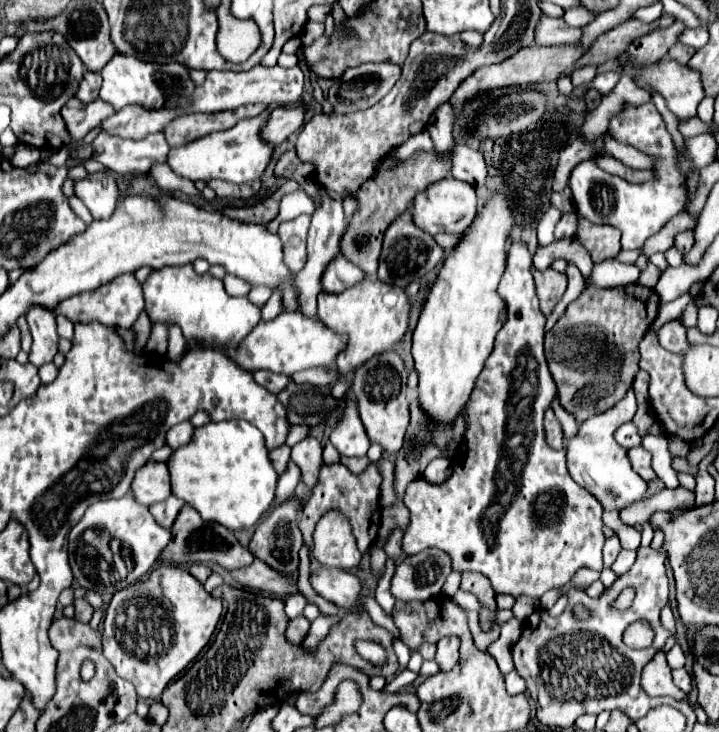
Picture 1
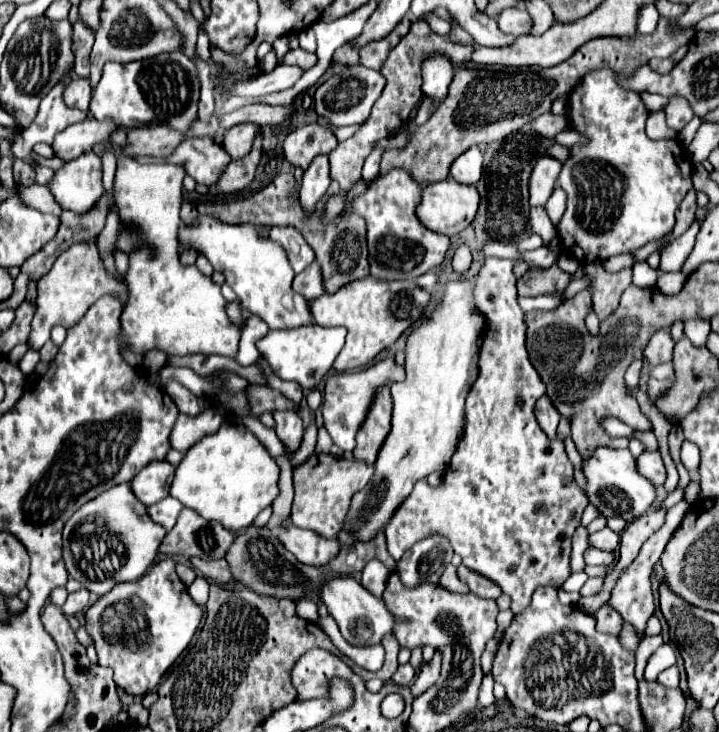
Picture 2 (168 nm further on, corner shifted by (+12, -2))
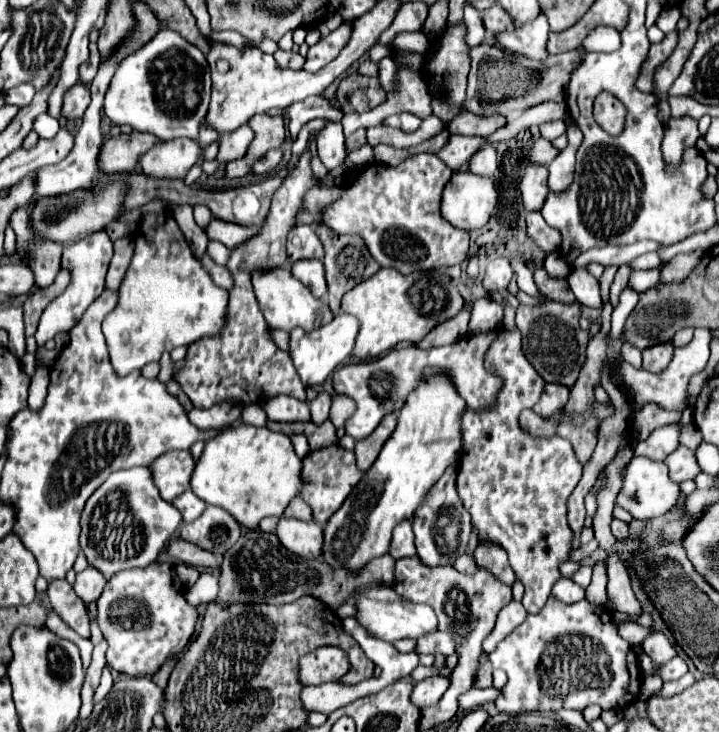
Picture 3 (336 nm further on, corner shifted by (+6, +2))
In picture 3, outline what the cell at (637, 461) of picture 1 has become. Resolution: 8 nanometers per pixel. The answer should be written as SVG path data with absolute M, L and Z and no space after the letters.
M682 445L672 455L668 455L666 465L670 469L670 479L676 483L682 483L686 479L694 479L700 473L700 465L696 461L694 451L690 451Z

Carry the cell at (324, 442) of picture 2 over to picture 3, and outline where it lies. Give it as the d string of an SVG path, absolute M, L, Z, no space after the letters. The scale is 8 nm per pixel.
M334 395L334 403L330 409L330 421L334 423L334 427L342 427L346 423L346 419L354 413L356 403L346 397L346 395Z

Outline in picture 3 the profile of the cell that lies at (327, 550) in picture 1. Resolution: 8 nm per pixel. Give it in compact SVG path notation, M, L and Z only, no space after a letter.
M282 517L276 527L280 543L306 559L320 559L322 555L322 525L314 521L300 521L292 517Z

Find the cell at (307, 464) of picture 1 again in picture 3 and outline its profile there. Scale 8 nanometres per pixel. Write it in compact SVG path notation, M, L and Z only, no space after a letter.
M276 395L262 403L262 409L266 411L270 421L308 421L310 419L310 407L306 401L298 401L290 395Z

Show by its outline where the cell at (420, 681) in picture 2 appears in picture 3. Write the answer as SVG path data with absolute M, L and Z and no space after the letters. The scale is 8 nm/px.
M430 677L426 679L424 683L416 683L414 685L414 691L410 695L410 701L416 705L416 707L430 707L430 705L436 705L438 703L438 697L442 697L448 689L450 681L446 677Z

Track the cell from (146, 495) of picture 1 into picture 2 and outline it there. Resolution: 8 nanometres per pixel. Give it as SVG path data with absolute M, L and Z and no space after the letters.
M152 461L148 463L132 481L132 493L144 505L154 505L168 497L168 485L172 483L174 467L166 461Z

